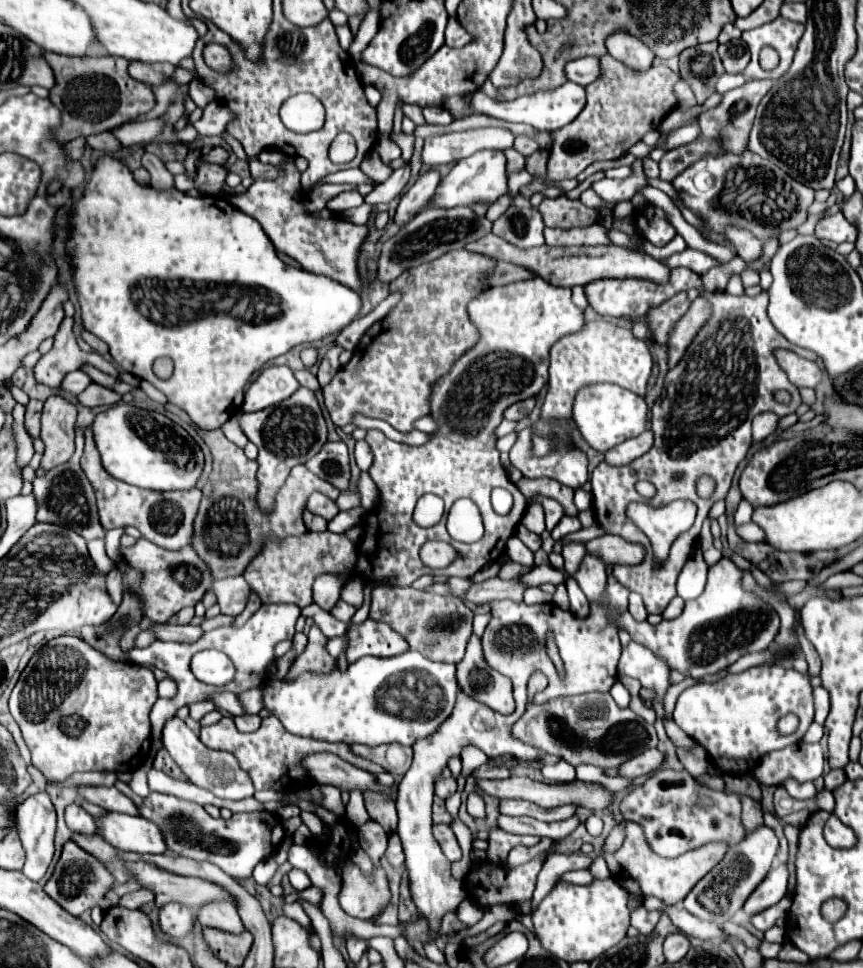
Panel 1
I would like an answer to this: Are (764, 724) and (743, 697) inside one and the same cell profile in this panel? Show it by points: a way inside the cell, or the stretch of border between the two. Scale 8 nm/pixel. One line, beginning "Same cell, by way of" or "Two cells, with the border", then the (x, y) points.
Same cell, by way of (749, 713)

